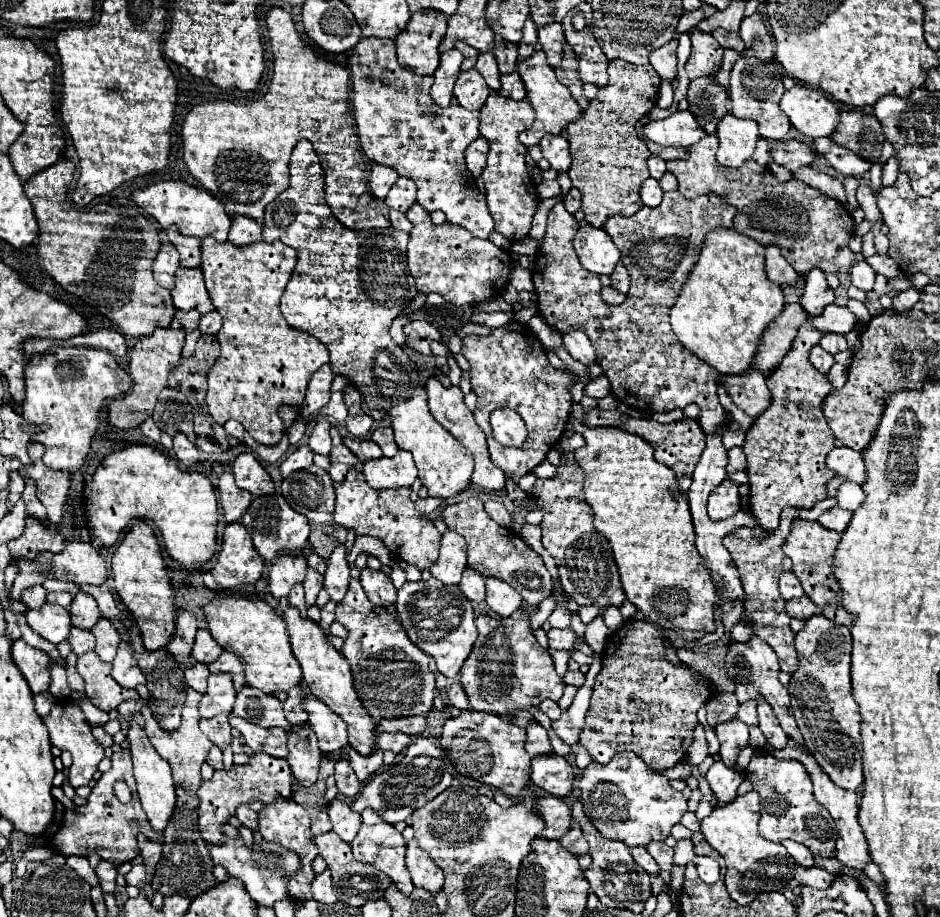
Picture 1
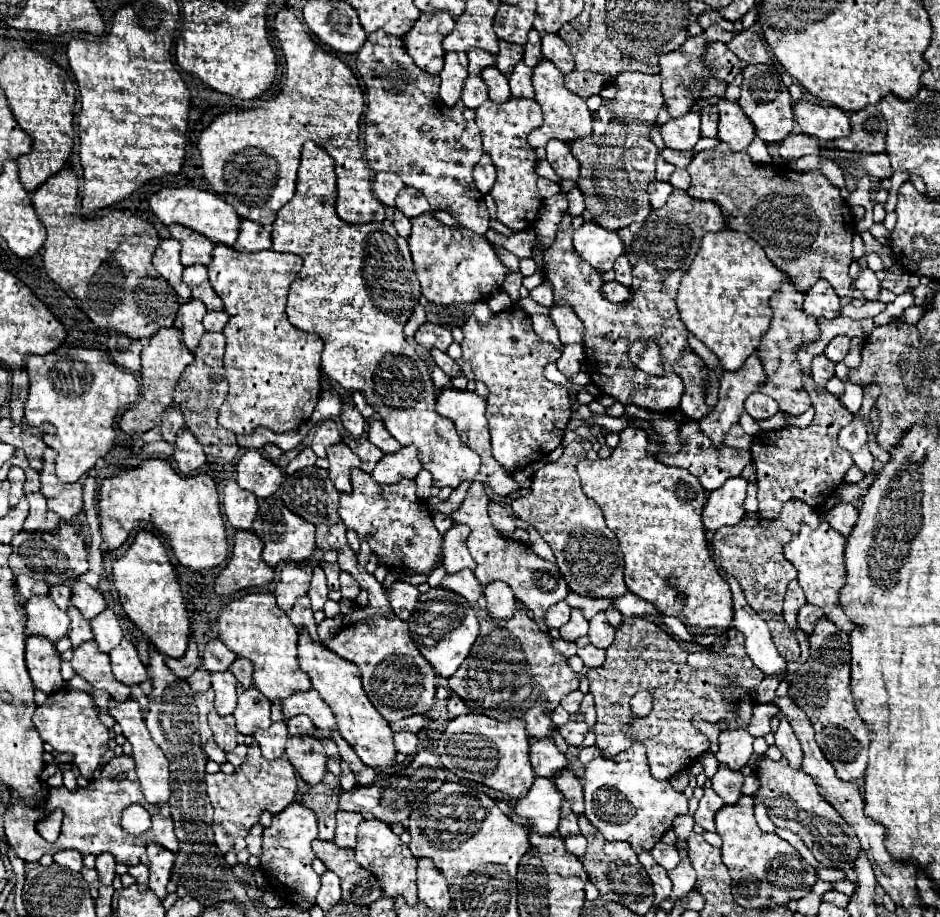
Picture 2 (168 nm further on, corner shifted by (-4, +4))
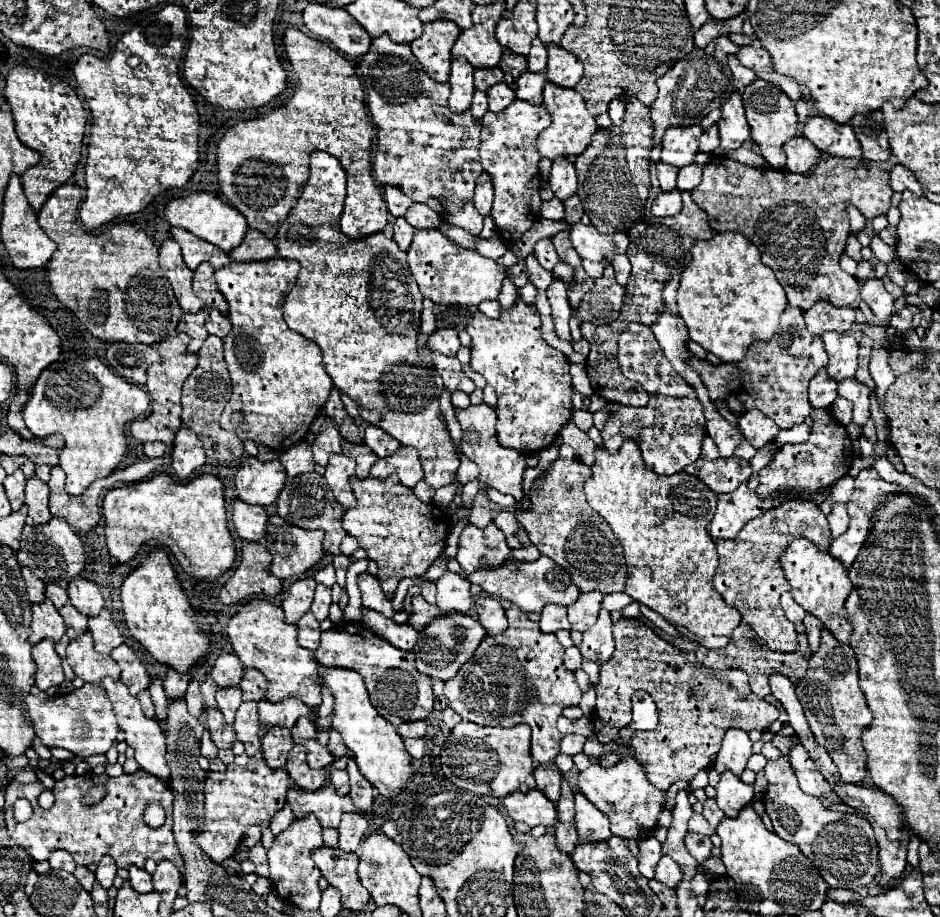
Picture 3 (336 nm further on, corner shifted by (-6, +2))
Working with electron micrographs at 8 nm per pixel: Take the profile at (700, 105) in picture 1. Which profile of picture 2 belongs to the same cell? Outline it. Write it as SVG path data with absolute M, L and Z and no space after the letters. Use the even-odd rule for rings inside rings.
M704 106L700 118L702 118L702 136L714 138L718 132L718 106Z

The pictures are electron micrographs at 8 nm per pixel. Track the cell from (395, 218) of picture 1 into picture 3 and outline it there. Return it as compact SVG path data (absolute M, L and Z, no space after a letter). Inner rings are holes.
M398 218L396 224L394 224L394 240L396 240L396 244L400 246L400 250L406 252L406 250L410 248L412 234L414 234L414 228L412 228L404 218Z

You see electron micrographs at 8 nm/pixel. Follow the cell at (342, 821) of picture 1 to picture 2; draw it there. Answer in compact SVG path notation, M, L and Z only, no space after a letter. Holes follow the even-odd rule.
M336 812L336 838L334 842L342 848L354 848L356 846L356 828L364 818L356 812Z

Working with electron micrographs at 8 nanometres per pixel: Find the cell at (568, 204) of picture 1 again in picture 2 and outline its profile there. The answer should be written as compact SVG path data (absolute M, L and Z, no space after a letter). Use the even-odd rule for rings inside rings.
M576 186L568 192L568 212L572 216L580 216L584 212L584 196Z

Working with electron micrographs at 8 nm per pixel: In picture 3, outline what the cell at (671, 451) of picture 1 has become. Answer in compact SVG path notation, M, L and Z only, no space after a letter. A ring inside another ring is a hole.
M706 436L702 444L702 456L698 462L684 468L688 474L700 478L716 494L732 492L752 474L749 461L740 458L720 458L714 442Z

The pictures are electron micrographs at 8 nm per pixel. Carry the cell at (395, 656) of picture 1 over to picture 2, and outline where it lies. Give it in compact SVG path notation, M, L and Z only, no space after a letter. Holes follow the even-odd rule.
M368 616L324 644L360 668L362 686L384 720L394 722L412 714L426 714L434 706L436 672L412 642L406 620L396 616Z

